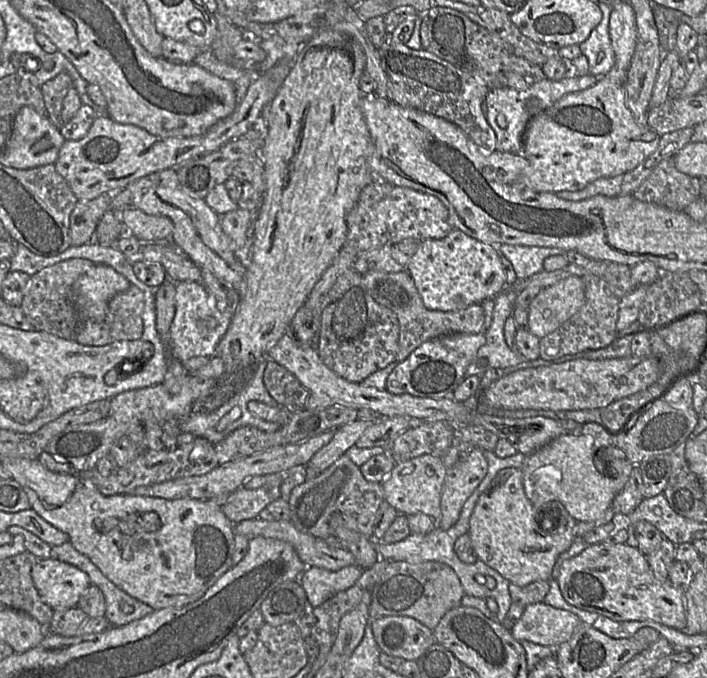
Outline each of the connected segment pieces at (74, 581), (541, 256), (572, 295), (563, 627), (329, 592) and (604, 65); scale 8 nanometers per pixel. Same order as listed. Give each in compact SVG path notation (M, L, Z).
M54 558L39 559L31 575L42 600L54 611L77 607L80 598L93 585L85 572Z
M502 244L497 248L511 262L518 279L543 271L543 262L547 257L563 253L556 248L526 245Z
M570 276L543 288L527 308L527 329L541 339L564 324L584 301L585 285L578 276Z
M540 602L524 609L510 633L519 642L558 647L571 638L581 623L574 613Z
M356 565L347 566L337 571L310 566L300 575L298 581L306 592L308 602L312 607L316 607L336 593L353 586L361 577L363 570Z
M600 3L603 17L589 37L579 44L582 55L589 64L590 74L596 77L605 76L615 64L615 53L609 35L611 6Z

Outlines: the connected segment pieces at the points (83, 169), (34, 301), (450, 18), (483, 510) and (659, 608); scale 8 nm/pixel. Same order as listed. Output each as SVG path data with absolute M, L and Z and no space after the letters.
M282 59L266 72L258 74L252 80L244 98L238 102L234 112L218 121L205 133L197 136L162 138L152 135L138 126L117 123L108 115L98 115L83 138L73 141L66 140L63 143L54 163L55 169L66 180L78 200L92 200L103 193L113 194L122 190L137 179L149 174L170 168L177 169L185 161L215 152L226 143L244 136L249 129L255 126L262 128L264 143L270 103L288 76L291 66L291 60Z
M70 258L30 276L24 290L20 308L34 330L45 331L57 337L72 339L79 344L102 346L117 340L137 340L143 332L142 313L144 293L135 285L117 293L108 304L108 312L101 322L81 320L73 304L72 286L84 273L93 269L95 263L85 258Z
M433 5L422 16L420 26L422 49L481 79L489 89L507 87L506 74L511 72L528 78L531 83L545 78L542 67L516 55L511 45L499 36L492 35L486 27L478 25L465 14L451 8Z
M500 470L479 496L470 516L468 535L478 559L518 586L552 579L558 557L574 542L574 529L558 532L558 526L551 526L554 513L543 509L540 528L538 514L525 494L522 470Z
M596 543L565 560L557 578L564 599L580 609L615 621L651 620L677 630L687 624L684 589L659 579L637 547Z

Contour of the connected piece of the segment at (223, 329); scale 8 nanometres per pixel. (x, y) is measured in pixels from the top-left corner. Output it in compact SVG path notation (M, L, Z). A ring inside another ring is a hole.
M192 281L176 283L175 286L175 316L170 327L170 351L172 355L183 364L195 356L213 357L216 347L227 332L234 314L223 314L214 304L214 299L209 297L203 284Z

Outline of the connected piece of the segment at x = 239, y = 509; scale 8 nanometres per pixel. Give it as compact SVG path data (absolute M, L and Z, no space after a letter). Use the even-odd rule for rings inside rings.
M264 486L257 489L240 487L230 494L226 504L221 507L225 516L234 524L256 518L273 501L269 490Z

